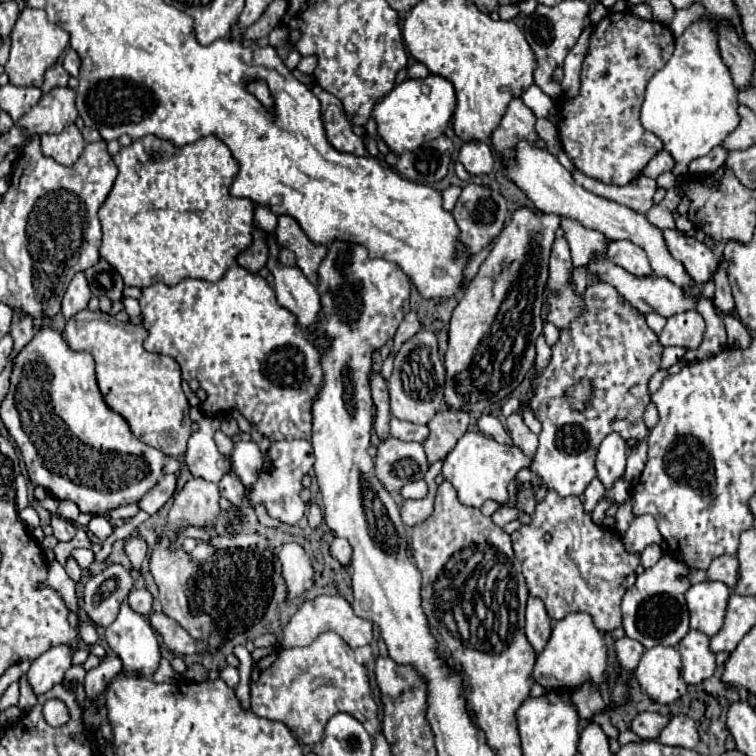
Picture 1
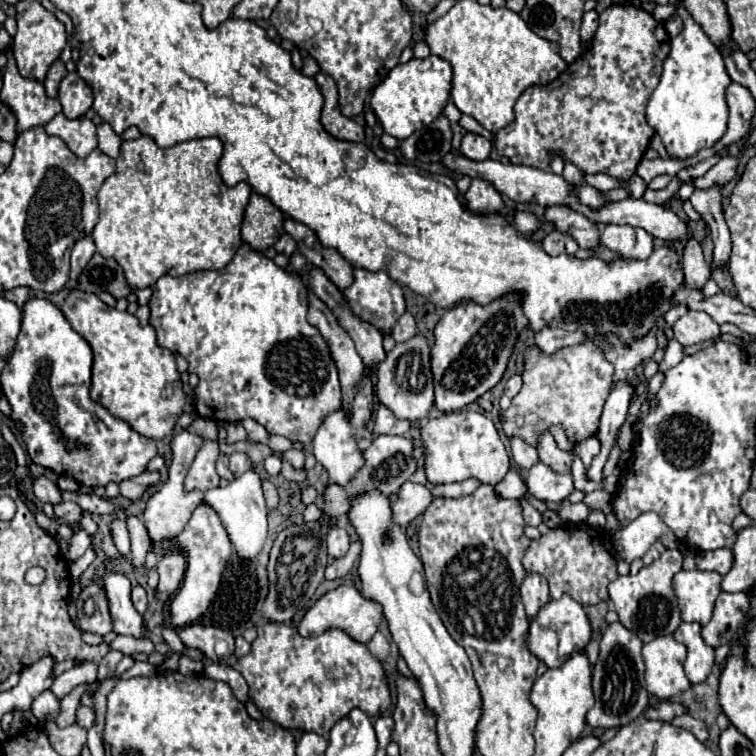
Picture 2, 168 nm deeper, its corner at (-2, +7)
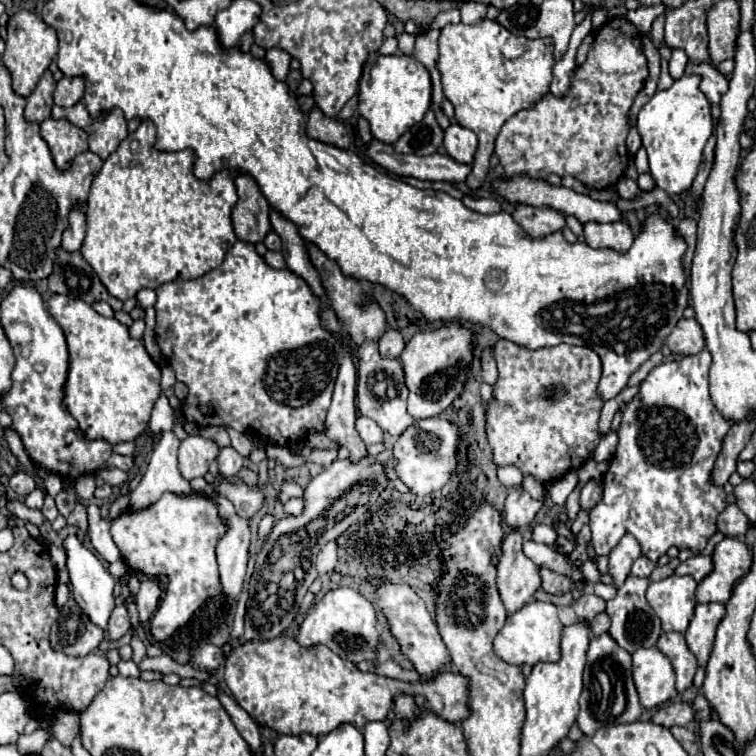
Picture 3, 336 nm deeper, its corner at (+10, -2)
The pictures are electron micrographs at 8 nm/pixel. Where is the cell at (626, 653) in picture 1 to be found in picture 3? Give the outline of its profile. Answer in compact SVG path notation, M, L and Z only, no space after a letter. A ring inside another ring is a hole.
M608 633L594 637L588 647L584 667L584 691L580 697L578 727L586 737L592 737L600 727L612 727L620 723L634 723L642 713L638 693L632 681L632 657L624 651Z

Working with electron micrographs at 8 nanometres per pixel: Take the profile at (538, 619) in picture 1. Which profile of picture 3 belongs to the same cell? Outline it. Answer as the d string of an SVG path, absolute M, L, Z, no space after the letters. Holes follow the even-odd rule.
M512 529L504 537L498 563L498 589L508 613L516 613L530 603L538 587L538 567L522 553L522 533Z

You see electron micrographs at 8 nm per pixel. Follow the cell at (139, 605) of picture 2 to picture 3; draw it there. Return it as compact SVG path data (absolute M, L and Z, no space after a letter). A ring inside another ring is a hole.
M116 605L116 609L112 611L112 617L110 617L110 625L108 625L108 637L110 639L120 639L126 631L130 629L130 615L128 615L128 609L126 605Z

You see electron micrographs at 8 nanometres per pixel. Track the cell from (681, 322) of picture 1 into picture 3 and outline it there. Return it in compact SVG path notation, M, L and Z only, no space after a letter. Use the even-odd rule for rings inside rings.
M680 319L674 331L668 335L666 345L672 353L696 355L704 349L704 333L696 319Z

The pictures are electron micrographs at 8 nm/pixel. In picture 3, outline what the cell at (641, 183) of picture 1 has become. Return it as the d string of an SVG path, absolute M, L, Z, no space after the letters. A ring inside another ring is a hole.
M622 177L616 185L616 193L622 197L622 199L634 199L634 195L638 193L638 185L636 181L632 181L630 177Z

